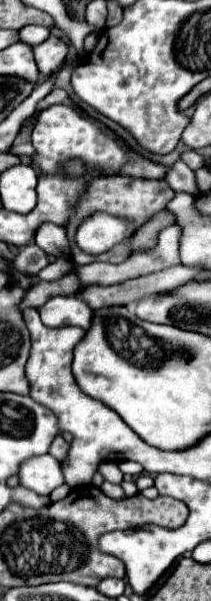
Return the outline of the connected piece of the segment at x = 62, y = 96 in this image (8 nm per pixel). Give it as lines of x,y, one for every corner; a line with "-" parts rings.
53,89
45,99
43,99
43,103
39,101
39,105
37,105
37,109
45,109
45,107
49,107
49,105
57,105
57,103
65,103
65,105
71,105
71,99
67,97
67,93
63,91
63,89

